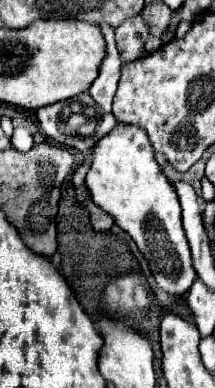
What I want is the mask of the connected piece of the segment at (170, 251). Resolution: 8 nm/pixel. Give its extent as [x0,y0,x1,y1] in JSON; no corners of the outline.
[85,122,197,294]

